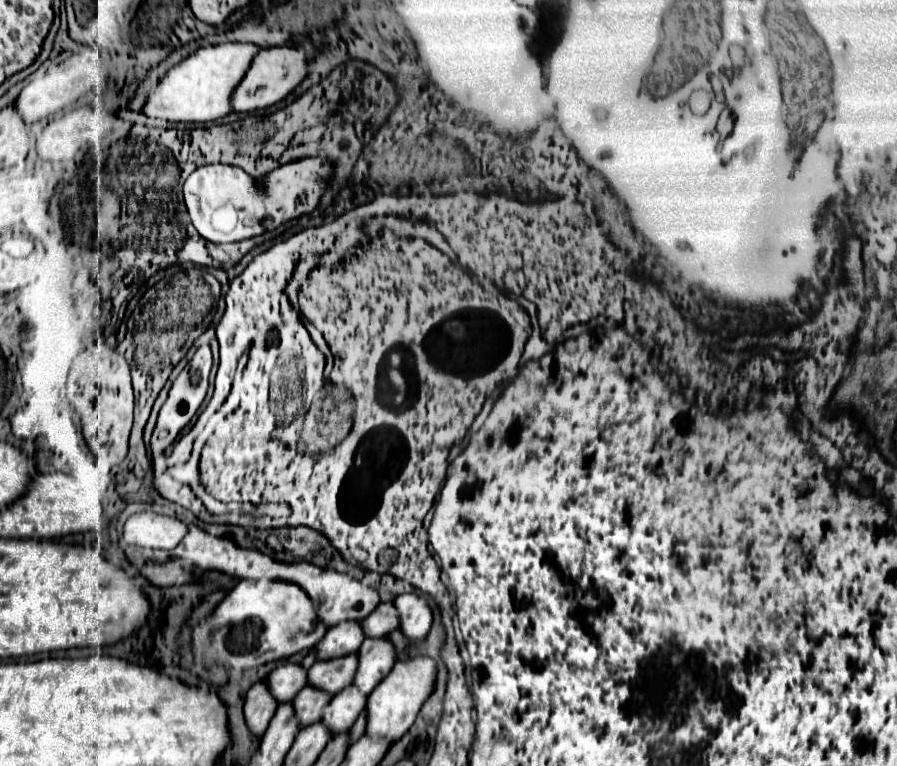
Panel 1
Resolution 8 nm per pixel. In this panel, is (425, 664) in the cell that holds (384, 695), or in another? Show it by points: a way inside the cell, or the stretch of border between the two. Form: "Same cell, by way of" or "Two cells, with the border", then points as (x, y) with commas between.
Same cell, by way of (403, 686)

